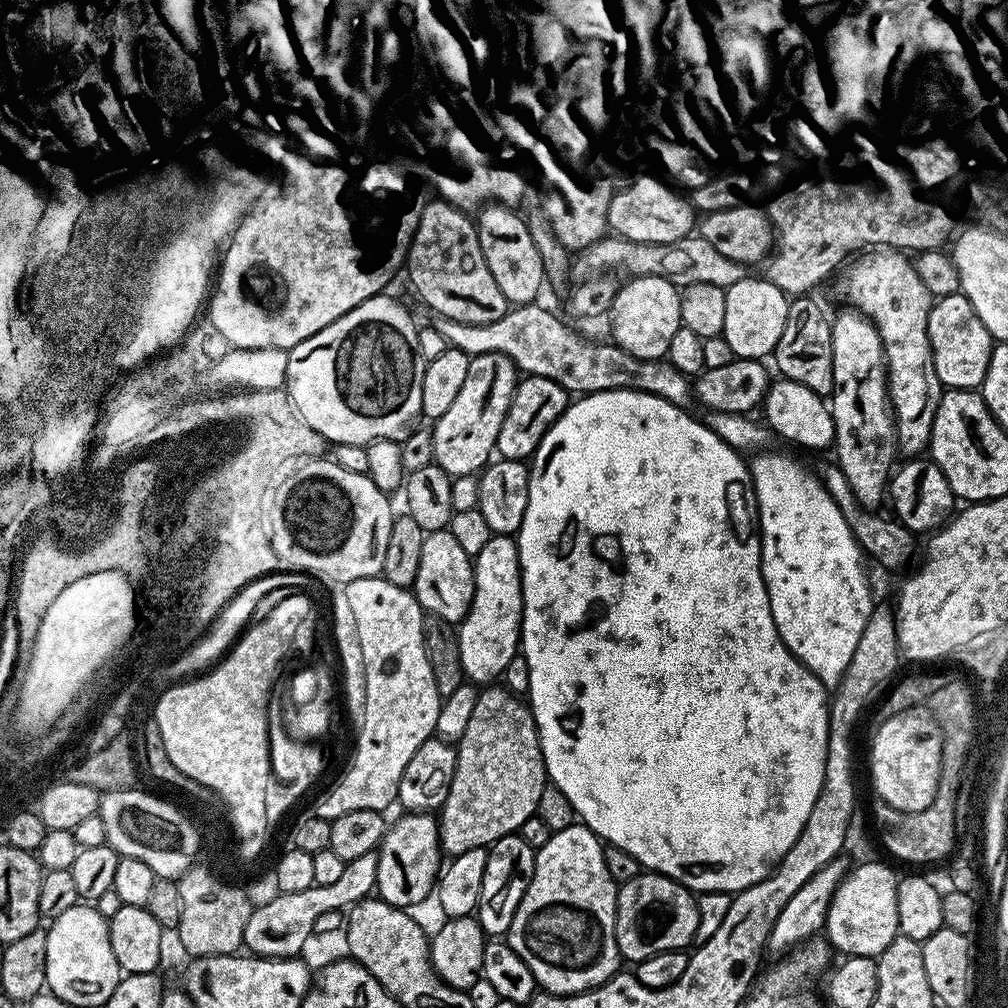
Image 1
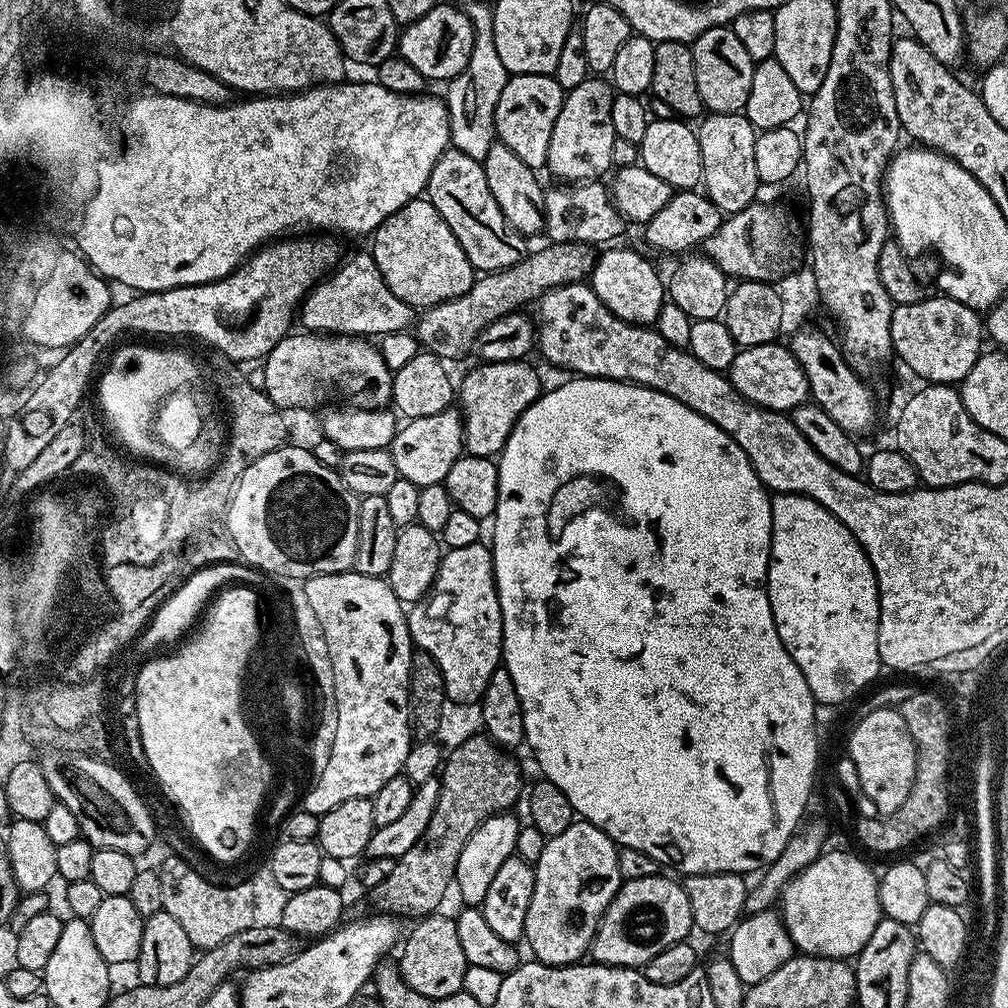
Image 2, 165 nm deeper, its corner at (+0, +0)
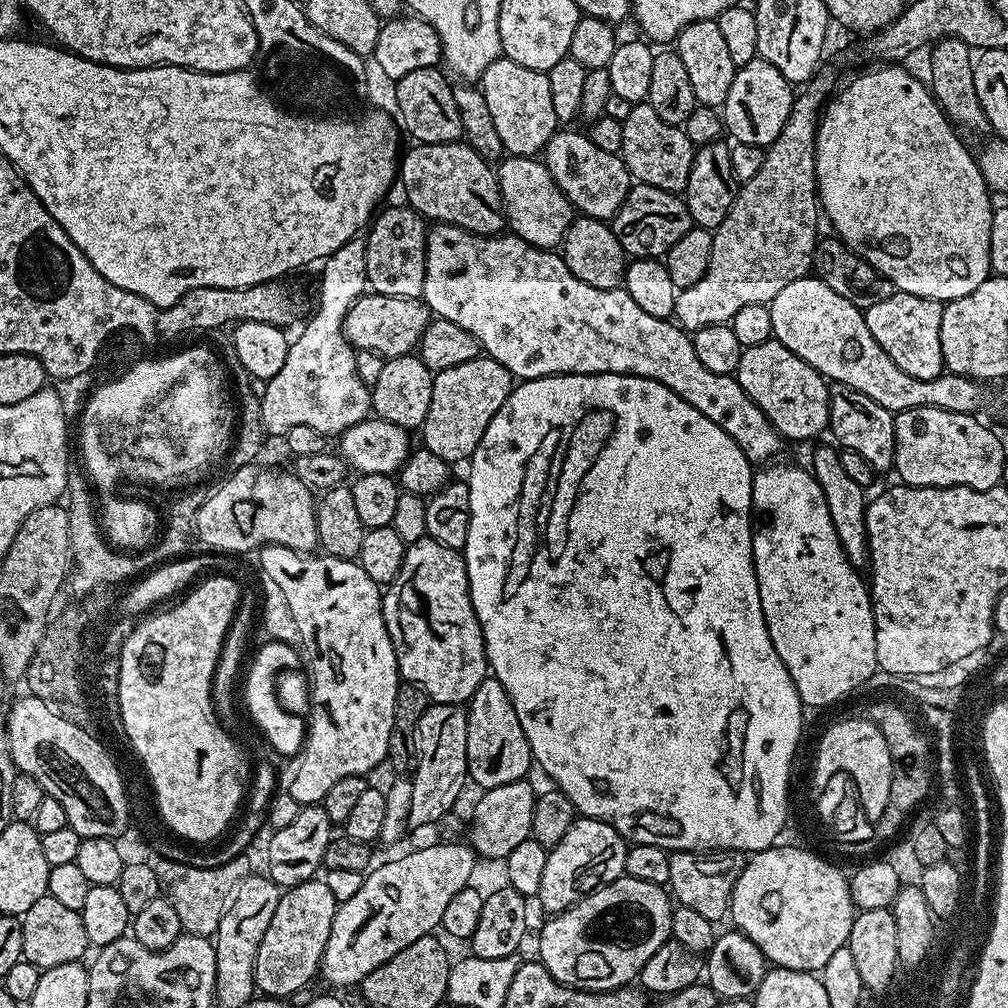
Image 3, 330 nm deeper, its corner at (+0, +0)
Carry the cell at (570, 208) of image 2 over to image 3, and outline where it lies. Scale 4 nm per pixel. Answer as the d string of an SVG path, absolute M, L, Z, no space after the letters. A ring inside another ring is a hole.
M505 155L495 169L500 184L500 201L507 227L518 238L535 248L555 249L563 245L564 236L574 219L572 203L554 182L550 170L537 157Z

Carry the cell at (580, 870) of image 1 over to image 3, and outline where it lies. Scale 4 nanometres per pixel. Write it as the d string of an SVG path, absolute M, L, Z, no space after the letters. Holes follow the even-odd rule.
M578 818L572 823L570 830L566 830L562 842L548 849L538 903L548 914L566 911L583 896L589 896L596 888L614 882L624 875L628 849L629 845L618 834L618 830L614 830L614 826L601 820Z

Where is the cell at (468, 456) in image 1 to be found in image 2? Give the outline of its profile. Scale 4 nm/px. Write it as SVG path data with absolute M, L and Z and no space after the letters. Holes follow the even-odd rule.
M449 406L445 412L430 414L430 418L407 421L392 439L390 451L400 478L416 484L419 489L431 484L443 484L450 466L465 451L463 415Z

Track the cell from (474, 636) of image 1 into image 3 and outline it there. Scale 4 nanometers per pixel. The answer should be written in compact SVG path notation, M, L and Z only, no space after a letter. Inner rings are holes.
M427 538L407 545L399 574L383 589L382 603L401 677L407 683L417 684L432 704L464 704L471 700L474 690L478 690L490 669L482 626L472 604L472 591L468 589L468 571L463 555L457 549Z

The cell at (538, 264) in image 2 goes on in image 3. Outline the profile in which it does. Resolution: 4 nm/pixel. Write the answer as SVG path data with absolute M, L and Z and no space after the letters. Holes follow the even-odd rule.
M365 294L357 298L344 318L344 337L361 353L377 352L380 358L406 356L419 349L422 334L433 319L423 299Z

